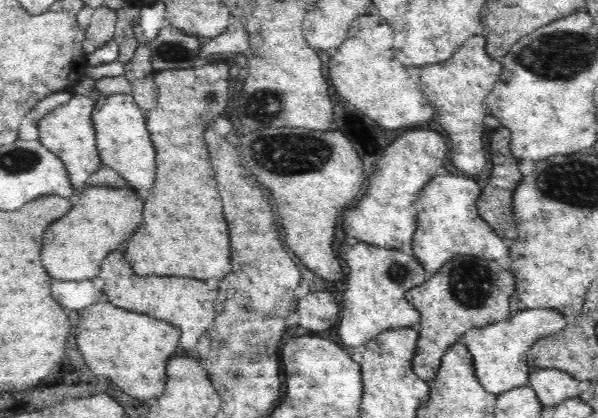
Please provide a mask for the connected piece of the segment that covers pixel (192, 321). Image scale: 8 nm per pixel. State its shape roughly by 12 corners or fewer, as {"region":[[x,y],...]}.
{"region":[[118,250],[99,276],[114,306],[178,326],[195,348],[214,322],[200,279],[138,275]]}

